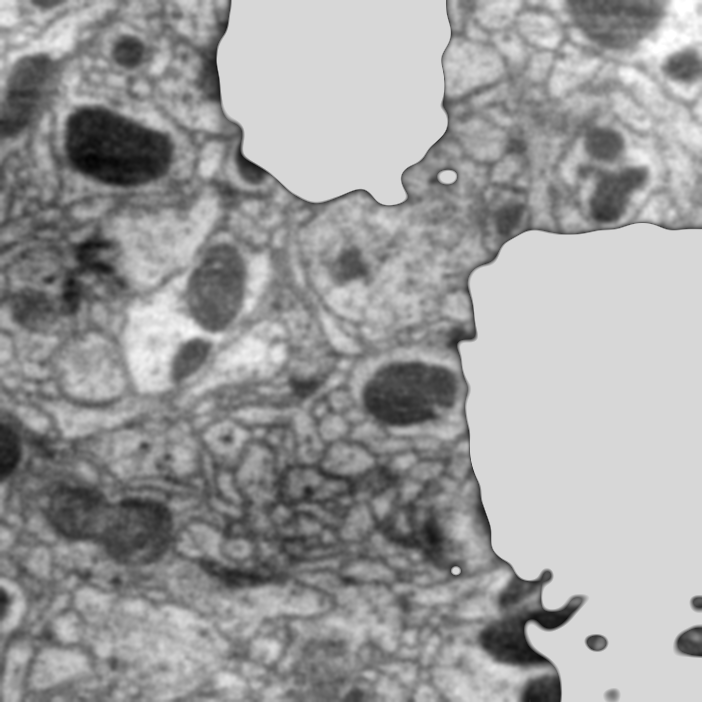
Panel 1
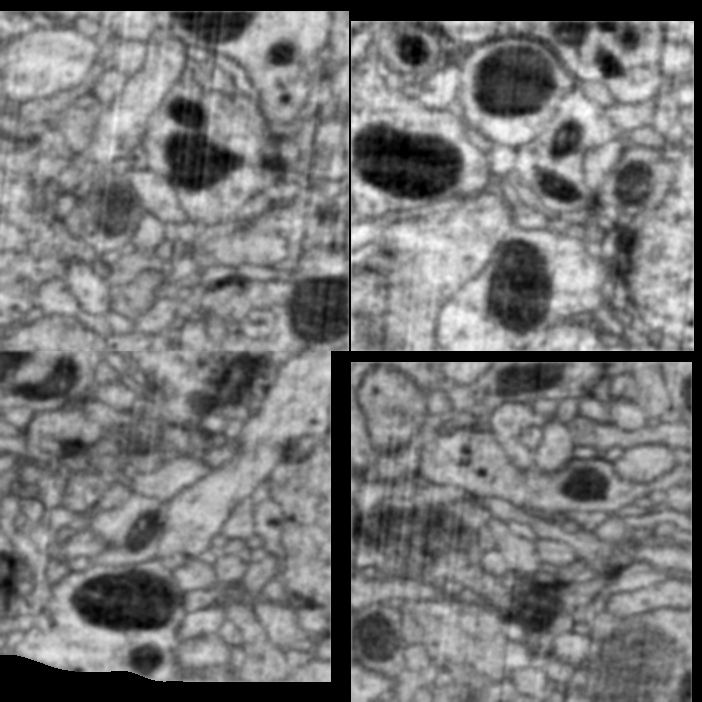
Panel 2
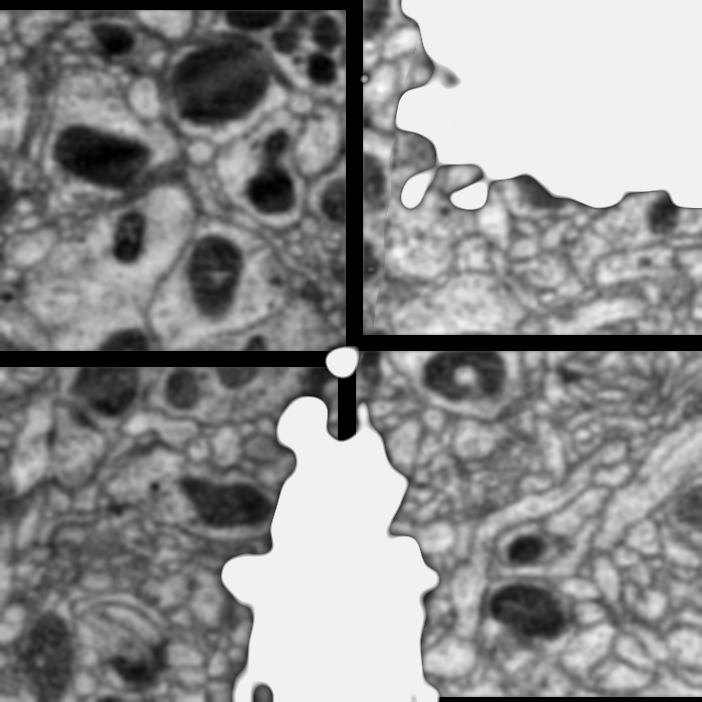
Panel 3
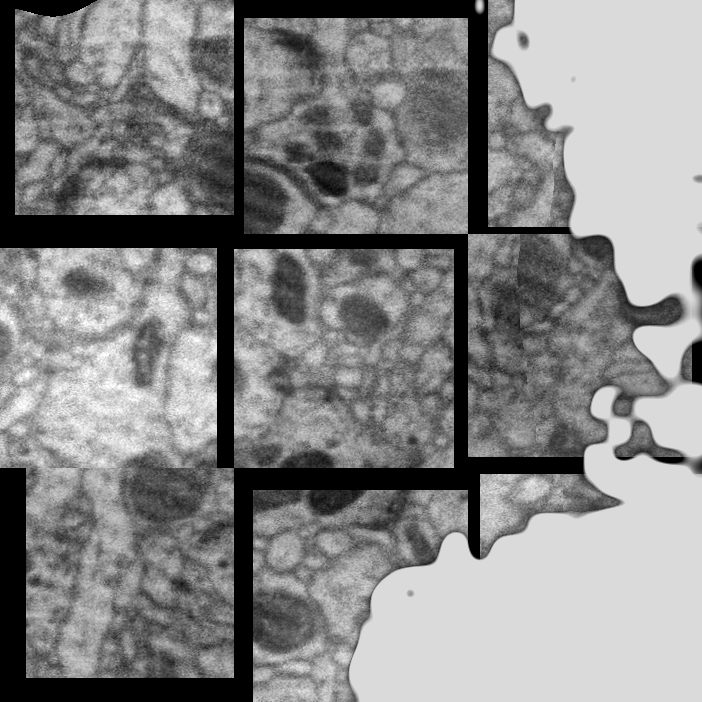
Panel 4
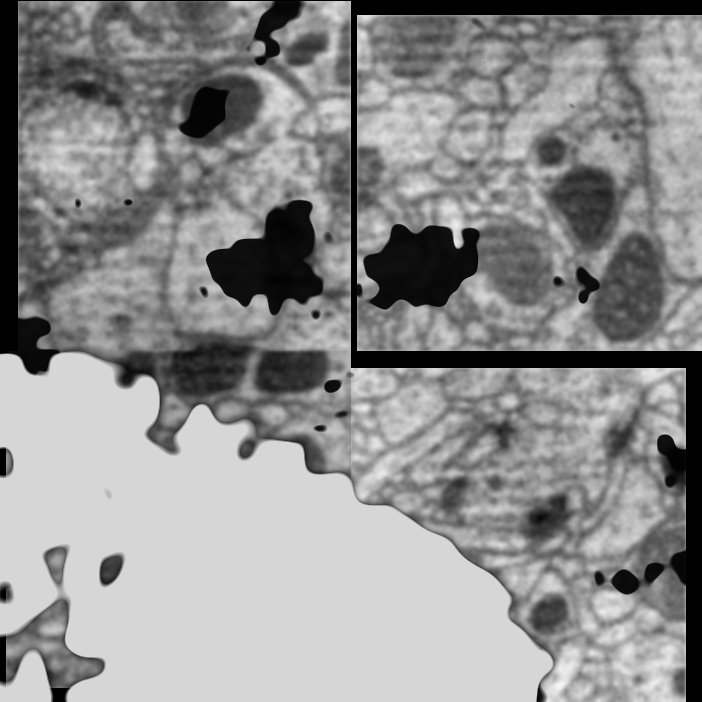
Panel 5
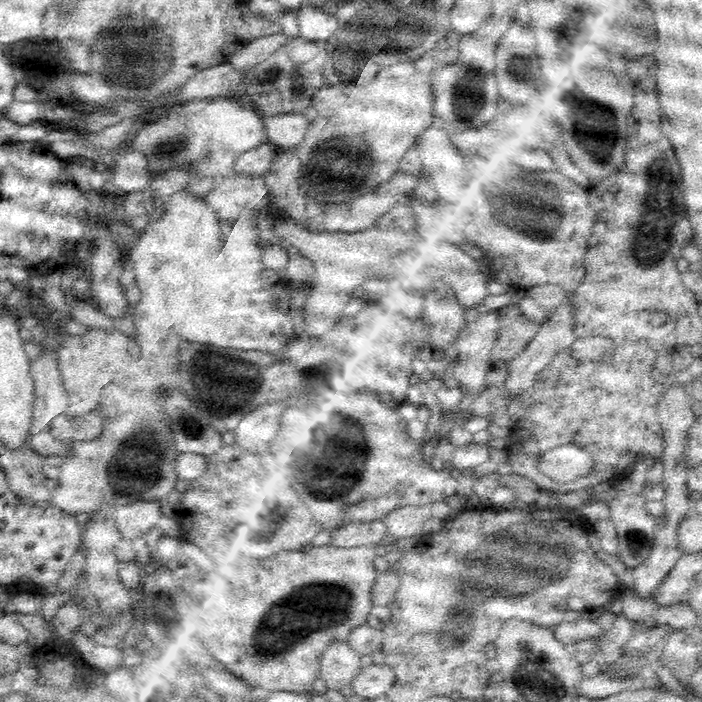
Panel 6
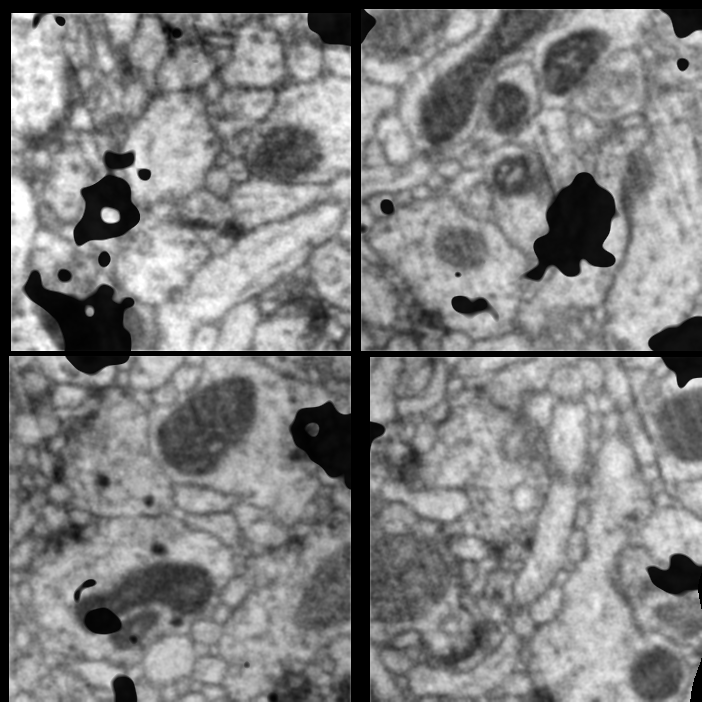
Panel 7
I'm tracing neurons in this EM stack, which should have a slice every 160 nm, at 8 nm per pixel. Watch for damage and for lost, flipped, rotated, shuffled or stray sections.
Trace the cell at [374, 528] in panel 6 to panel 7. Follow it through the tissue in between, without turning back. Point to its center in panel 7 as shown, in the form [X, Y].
[226, 526]

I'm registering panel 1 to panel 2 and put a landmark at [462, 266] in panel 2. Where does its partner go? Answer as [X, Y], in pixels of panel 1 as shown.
[163, 257]

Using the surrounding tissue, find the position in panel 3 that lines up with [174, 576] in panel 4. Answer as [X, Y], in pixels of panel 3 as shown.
[96, 494]

